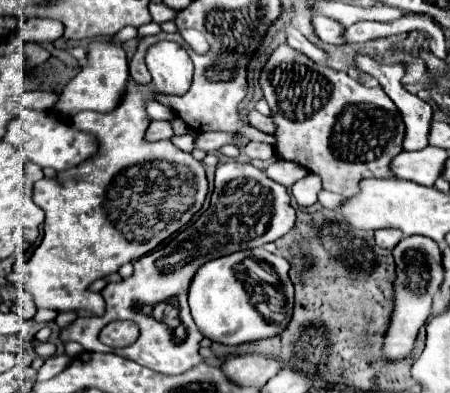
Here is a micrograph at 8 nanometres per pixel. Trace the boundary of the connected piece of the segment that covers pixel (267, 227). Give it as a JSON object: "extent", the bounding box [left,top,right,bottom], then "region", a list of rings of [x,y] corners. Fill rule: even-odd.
{"extent":[60,161,294,375],"region":[[[236,161],[220,163],[216,169],[214,193],[210,197],[210,207],[200,215],[190,227],[184,227],[178,235],[168,239],[160,249],[134,261],[134,273],[118,283],[108,283],[102,289],[106,301],[106,313],[102,317],[78,317],[72,325],[60,331],[60,339],[76,341],[86,351],[116,353],[120,357],[132,359],[144,367],[158,373],[178,375],[190,367],[202,363],[198,355],[198,343],[202,339],[198,327],[190,317],[188,289],[196,271],[218,257],[250,251],[284,237],[294,225],[294,209],[290,205],[290,195],[284,185],[266,177],[264,171],[254,165],[244,165]],[[116,319],[130,319],[138,323],[140,337],[130,347],[112,349],[98,341],[100,329]]]}

